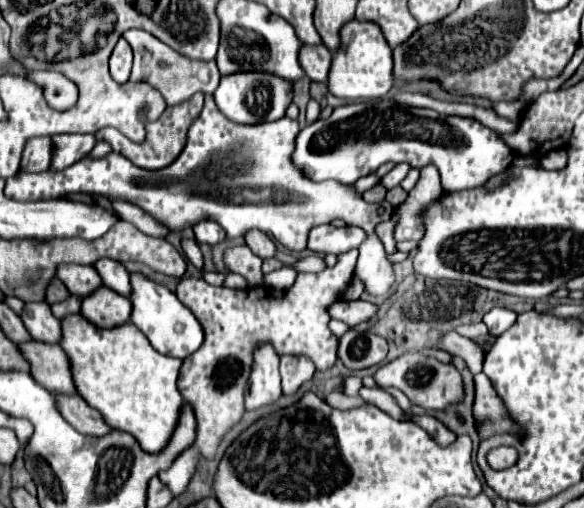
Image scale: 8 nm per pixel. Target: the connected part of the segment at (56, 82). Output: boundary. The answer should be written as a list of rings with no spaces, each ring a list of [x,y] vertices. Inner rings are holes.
[[[35,70],[33,78],[29,78],[33,84],[37,84],[43,90],[43,96],[47,104],[53,110],[67,110],[75,106],[75,100],[79,98],[79,88],[75,88],[75,82],[71,82],[67,76],[53,72],[53,70]]]

